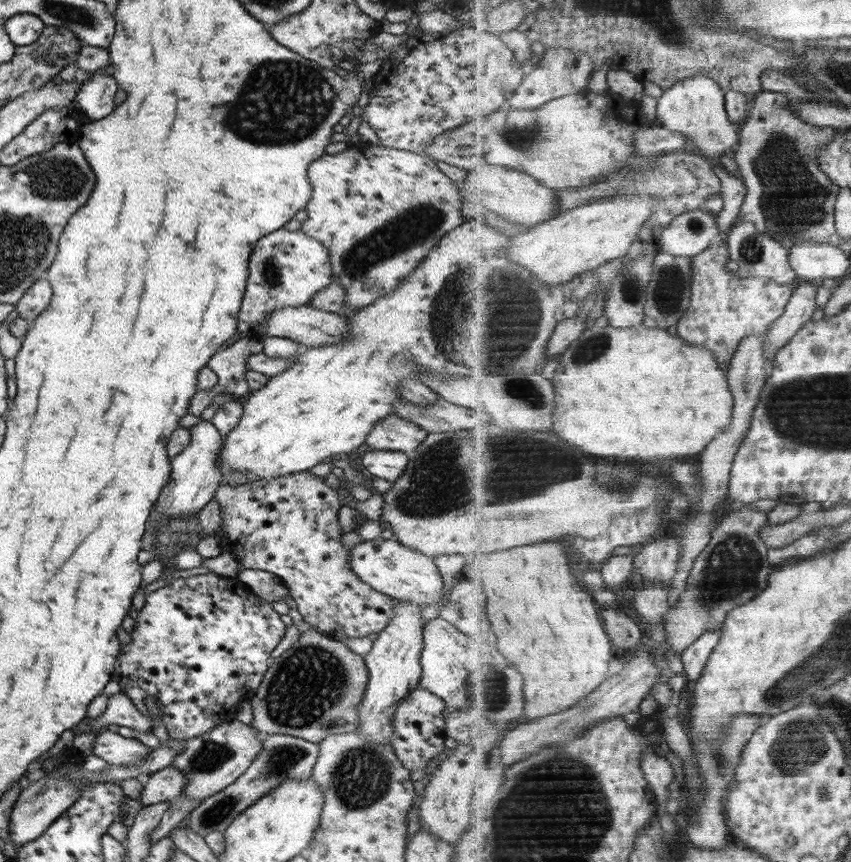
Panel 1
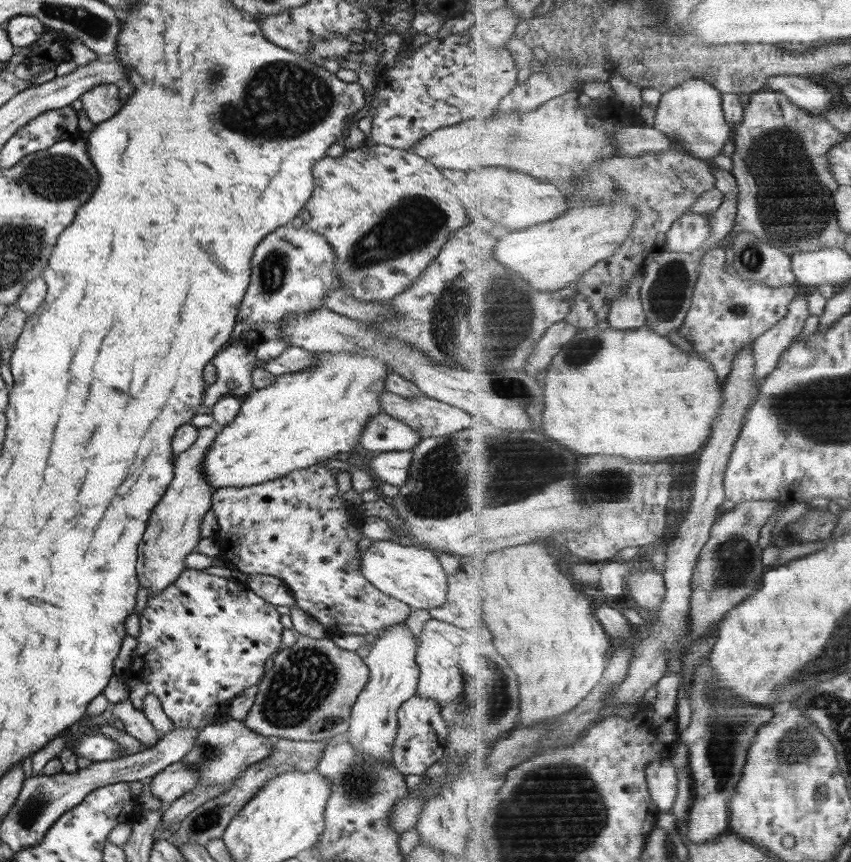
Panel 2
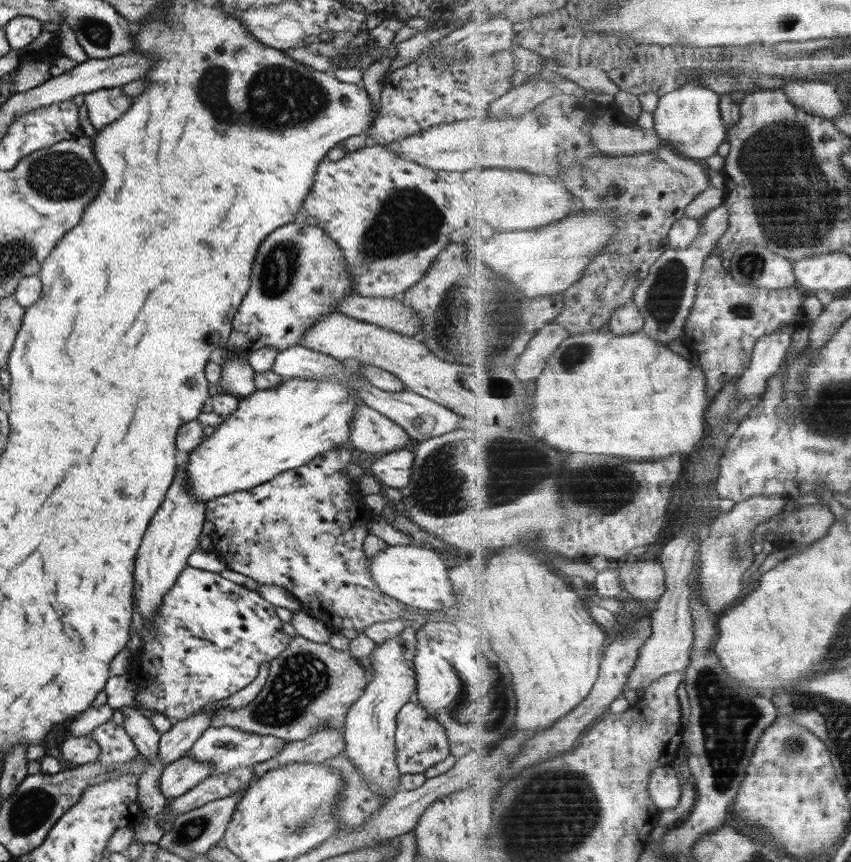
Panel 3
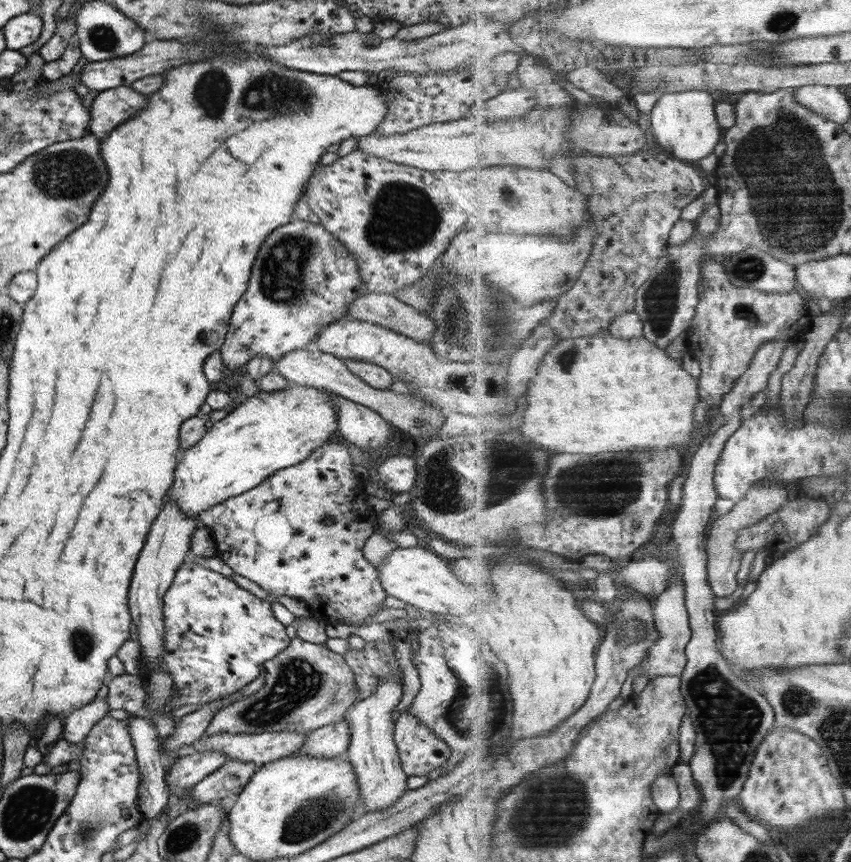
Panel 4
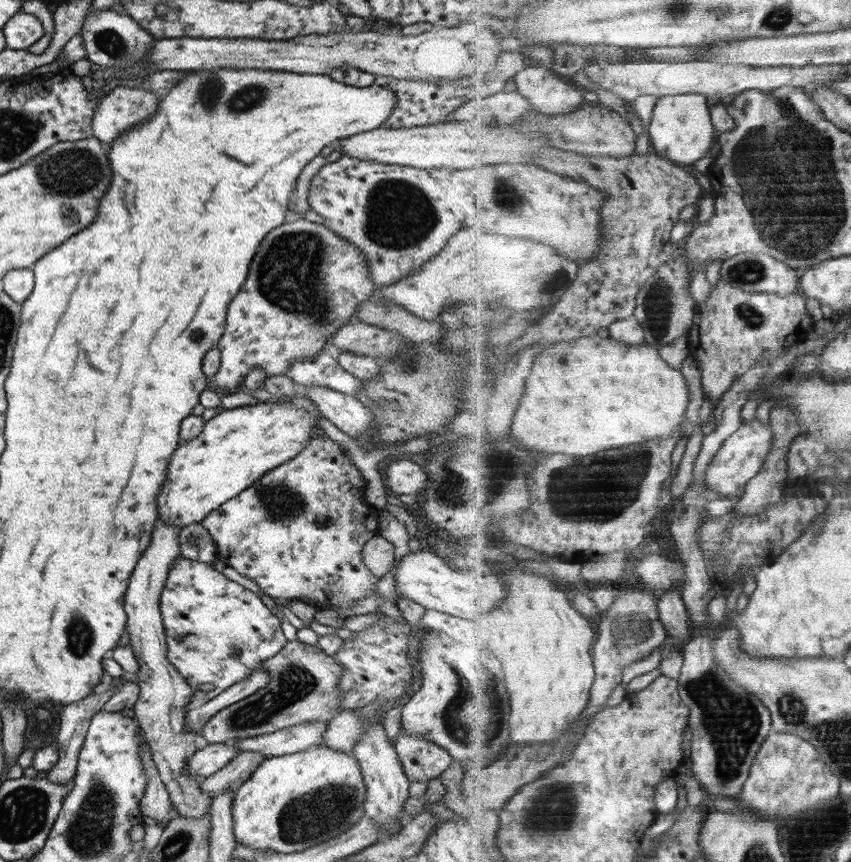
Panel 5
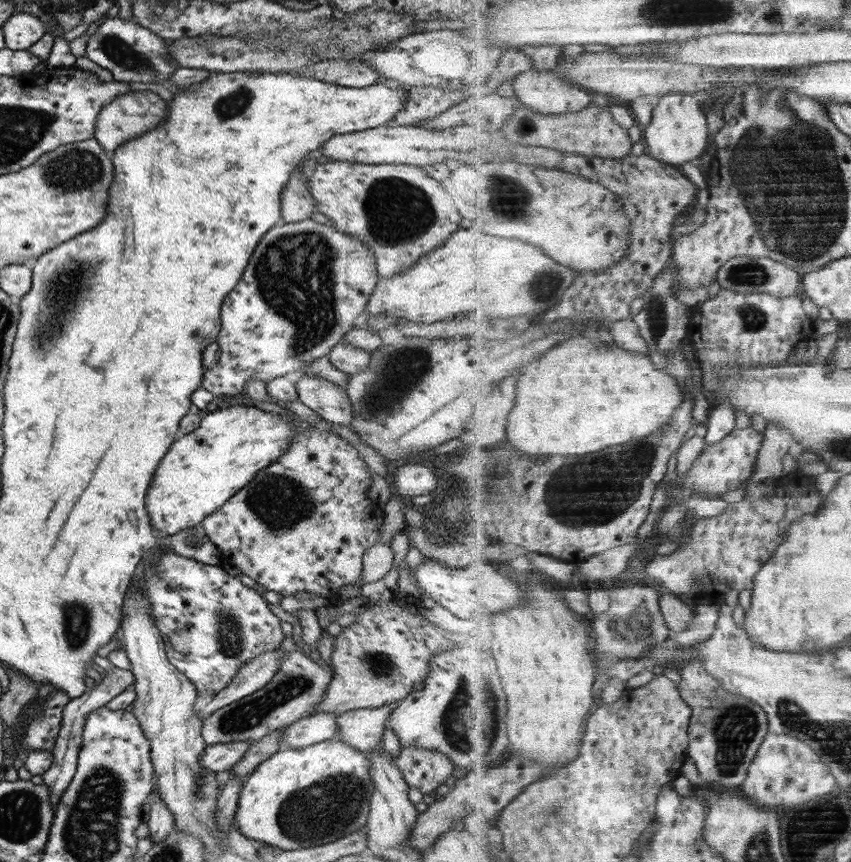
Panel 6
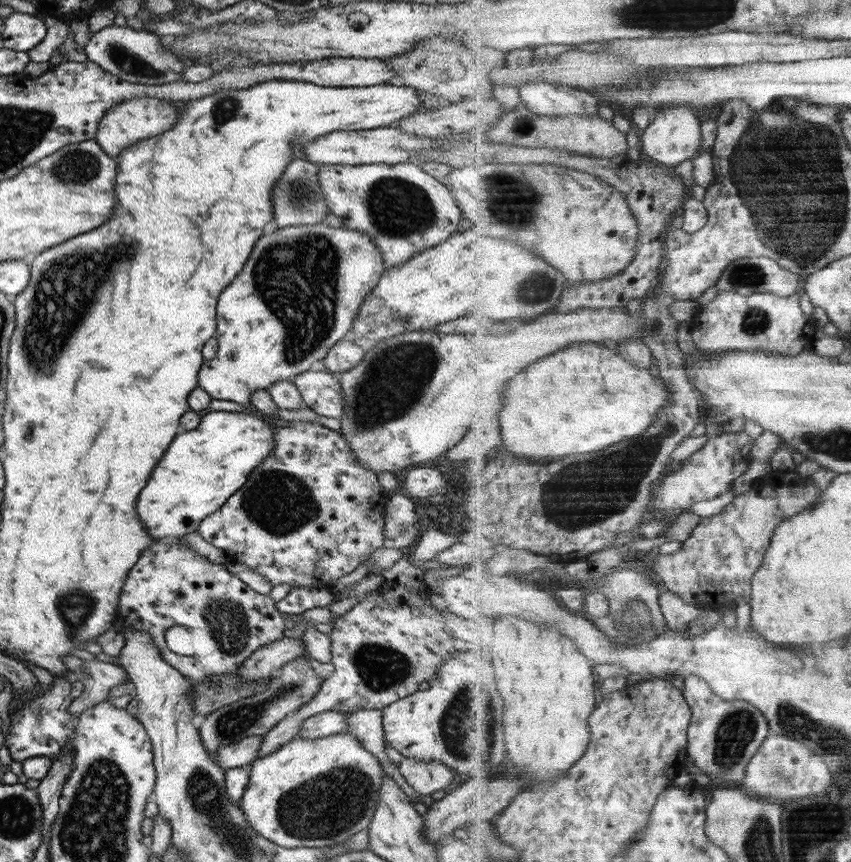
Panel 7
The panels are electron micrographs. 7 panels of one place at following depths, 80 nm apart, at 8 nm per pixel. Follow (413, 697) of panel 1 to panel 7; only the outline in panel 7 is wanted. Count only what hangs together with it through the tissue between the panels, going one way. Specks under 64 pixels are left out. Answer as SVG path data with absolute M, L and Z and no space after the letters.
M402 757L397 766L403 780L419 794L438 796L457 782L454 772L439 761L420 763Z

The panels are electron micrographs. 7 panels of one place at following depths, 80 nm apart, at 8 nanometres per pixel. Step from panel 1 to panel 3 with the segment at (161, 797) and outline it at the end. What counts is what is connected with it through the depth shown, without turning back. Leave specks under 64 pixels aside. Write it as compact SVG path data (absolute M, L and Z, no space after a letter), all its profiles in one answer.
M188 755L178 758L162 768L158 778L160 793L174 799L207 778L211 771L210 762L197 762Z

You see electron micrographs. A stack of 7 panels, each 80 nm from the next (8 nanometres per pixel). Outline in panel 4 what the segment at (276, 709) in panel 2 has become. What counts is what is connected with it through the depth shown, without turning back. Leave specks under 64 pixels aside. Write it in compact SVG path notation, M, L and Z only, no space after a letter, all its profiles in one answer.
M294 637L277 656L265 661L263 666L265 667L263 686L253 695L216 710L204 730L205 736L262 734L262 732L279 732L287 728L309 732L342 720L358 695L358 688L354 687L354 672L350 670L342 655L329 651L324 644L313 644Z

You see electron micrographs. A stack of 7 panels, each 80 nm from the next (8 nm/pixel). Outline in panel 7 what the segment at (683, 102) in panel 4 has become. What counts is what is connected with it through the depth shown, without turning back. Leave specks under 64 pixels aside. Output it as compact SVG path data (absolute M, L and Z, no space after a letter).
M679 105L677 108L661 108L653 115L650 125L639 132L642 140L641 153L663 166L676 168L686 160L694 160L701 154L702 142L704 142L703 124L697 116L694 108Z

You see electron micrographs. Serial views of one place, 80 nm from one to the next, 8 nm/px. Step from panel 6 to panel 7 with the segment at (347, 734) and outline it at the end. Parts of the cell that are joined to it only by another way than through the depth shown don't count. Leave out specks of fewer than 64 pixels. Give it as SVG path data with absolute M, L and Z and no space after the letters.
M359 709L351 711L346 714L345 722L345 732L353 735L353 737L359 741L359 744L380 762L385 774L395 780L395 783L401 788L401 791L406 797L413 797L416 803L419 803L419 793L415 792L413 788L403 780L403 776L399 774L398 766L389 761L389 758L385 755L382 709Z

